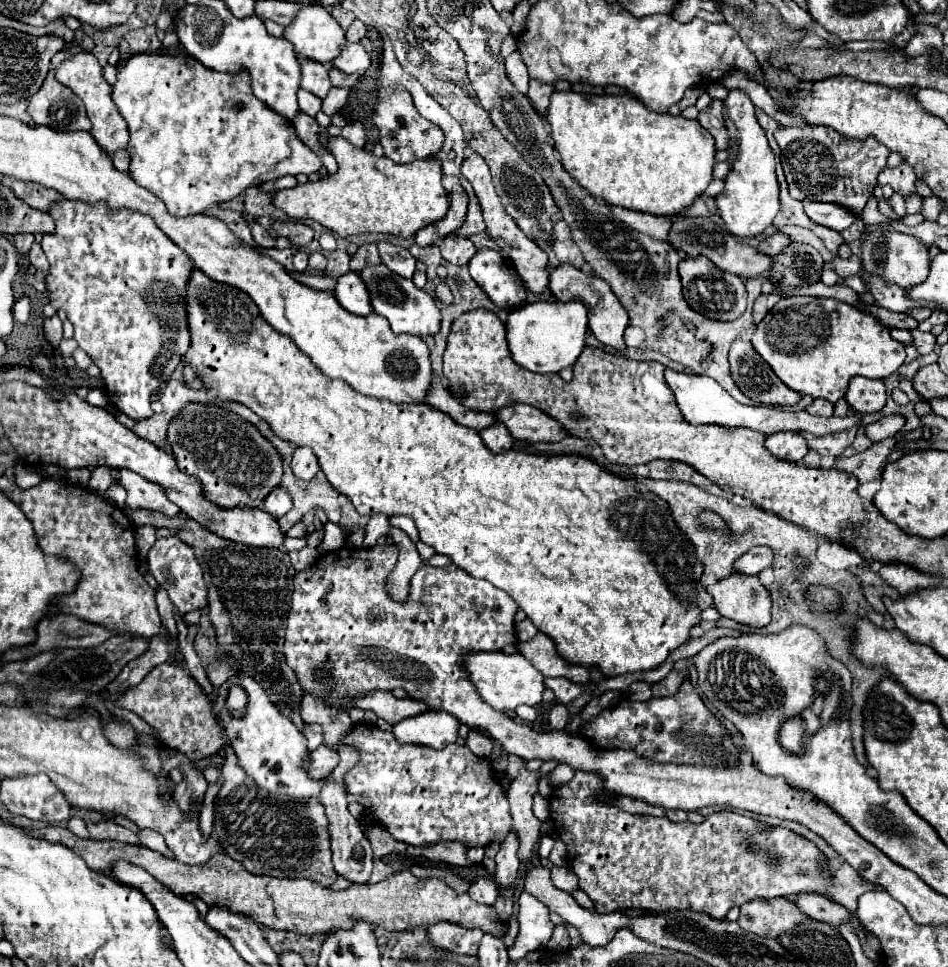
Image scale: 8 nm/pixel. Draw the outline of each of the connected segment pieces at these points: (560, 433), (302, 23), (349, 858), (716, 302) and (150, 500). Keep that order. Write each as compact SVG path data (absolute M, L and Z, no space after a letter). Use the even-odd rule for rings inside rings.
M505 406L505 410L497 410L495 414L517 440L559 442L569 436L555 418L549 418L549 414L535 406Z
M305 6L285 28L285 40L295 46L295 54L331 64L347 44L345 30L323 6Z
M329 782L329 786L323 786L319 800L325 806L325 814L327 814L327 820L329 820L331 852L333 852L335 872L341 874L341 876L345 876L351 882L357 882L357 884L367 882L369 876L371 876L371 868L373 868L373 852L371 852L369 840L365 838L365 834L357 826L357 820L347 810L345 788L343 786L333 786L333 782Z
M687 256L685 260L681 260L679 276L683 282L685 300L689 302L689 306L693 310L697 310L703 316L713 318L713 320L735 320L735 318L743 316L743 312L747 308L747 292L745 292L743 280L739 276L717 270L717 266L713 266L713 262L709 262L709 258L701 258L701 256L697 256L697 258Z
M117 470L119 472L119 480L117 484L125 488L127 492L127 500L125 500L125 514L131 514L135 510L153 510L153 512L161 512L165 516L177 516L181 510L169 500L167 492L157 484L151 482L131 470Z

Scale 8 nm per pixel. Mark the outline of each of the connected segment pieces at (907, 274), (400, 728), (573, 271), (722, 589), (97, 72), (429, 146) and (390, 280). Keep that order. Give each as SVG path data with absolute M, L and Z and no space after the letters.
M887 224L867 232L861 242L861 268L871 276L881 276L887 284L897 284L901 288L921 284L929 274L929 262L929 248L919 238L889 230Z
M437 710L421 712L413 718L405 718L393 726L393 734L397 734L399 742L417 742L423 746L433 746L435 750L445 748L449 742L457 740L459 722Z
M569 264L565 266L559 266L559 268L553 268L551 270L551 292L557 300L561 302L569 302L569 300L577 300L577 302L583 302L585 308L587 308L587 314L589 314L589 330L595 334L595 338L615 350L625 350L625 340L623 340L623 332L627 328L627 312L623 308L623 304L619 302L619 298L613 294L611 286L597 278L597 276L587 276L585 272L581 272L579 268L573 268Z
M733 574L707 586L721 616L739 624L763 628L771 622L771 596L757 576Z
M79 52L73 54L71 58L67 58L59 68L57 68L57 80L61 84L65 84L67 88L71 88L85 104L87 116L93 124L91 128L91 136L95 138L95 142L111 156L113 152L127 148L129 144L129 130L127 130L127 122L121 118L121 114L117 112L117 108L113 106L111 100L111 86L107 84L107 80L103 78L103 68L99 66L97 58L91 52Z
M401 86L395 88L395 94L389 100L385 100L373 108L373 122L379 128L379 142L385 150L385 156L397 164L407 164L407 162L437 154L443 146L443 130L439 126L435 126L433 122L425 120L415 110L411 96Z
M385 264L367 266L361 272L357 272L359 278L365 282L373 312L379 316L385 316L389 320L389 326L395 334L415 334L415 336L433 336L439 330L441 312L435 306L435 300L421 288L417 288L411 280L399 278L393 274Z

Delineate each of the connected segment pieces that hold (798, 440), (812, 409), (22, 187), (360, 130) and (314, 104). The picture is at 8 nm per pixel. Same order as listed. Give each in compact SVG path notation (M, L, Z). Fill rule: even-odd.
M775 432L765 438L765 448L781 460L801 462L801 458L809 452L807 442L797 432Z
M817 398L813 400L809 406L807 406L807 412L813 414L813 416L823 416L823 418L829 418L833 416L833 404L823 400L823 398Z
M9 180L11 190L17 194L17 198L25 200L29 206L37 208L37 210L49 210L53 204L59 202L59 194L53 190L45 190L43 186L37 186L33 182L17 182L17 180Z
M351 122L343 128L343 134L341 134L345 140L349 140L353 146L357 148L363 148L365 144L365 128L361 122Z
M299 90L297 92L297 100L299 100L299 108L301 112L309 114L309 116L315 116L319 110L321 110L321 98L317 98L315 94L309 94L307 90Z

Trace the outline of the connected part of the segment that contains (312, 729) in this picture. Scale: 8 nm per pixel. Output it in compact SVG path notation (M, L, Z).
M305 726L303 730L305 738L307 738L307 746L309 750L317 750L323 744L323 732L319 726Z

